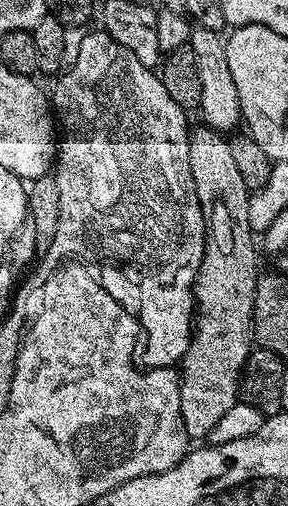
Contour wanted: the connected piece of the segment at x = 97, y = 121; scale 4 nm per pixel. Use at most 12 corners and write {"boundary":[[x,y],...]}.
{"boundary":[[101,28],[51,90],[55,202],[145,278],[145,358],[195,325],[191,125]]}

